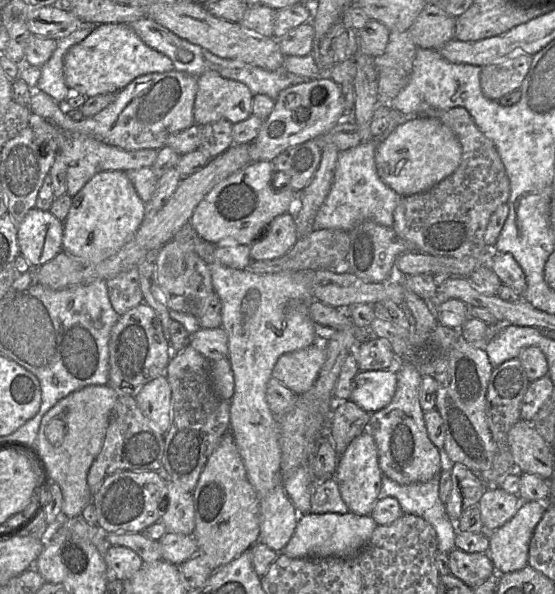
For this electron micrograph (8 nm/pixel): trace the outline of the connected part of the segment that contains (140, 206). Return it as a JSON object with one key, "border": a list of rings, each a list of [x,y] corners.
{"border":[[[99,172],[72,198],[63,222],[62,251],[81,259],[82,263],[97,264],[114,255],[133,238],[144,220],[145,210],[146,204],[137,194],[127,172]]]}

